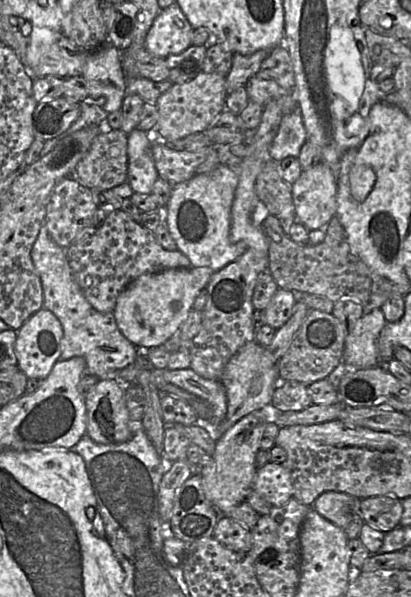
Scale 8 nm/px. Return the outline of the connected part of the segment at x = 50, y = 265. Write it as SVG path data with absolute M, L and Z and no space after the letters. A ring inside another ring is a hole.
M43 225L31 250L33 265L40 277L43 289L43 307L51 311L63 327L61 360L81 356L86 361L86 372L97 377L117 372L135 362L137 347L132 344L119 330L114 313L97 311L85 298L81 288L74 279L68 262L66 249L56 244L50 237L47 227Z

